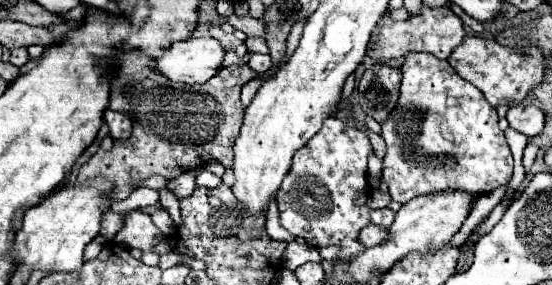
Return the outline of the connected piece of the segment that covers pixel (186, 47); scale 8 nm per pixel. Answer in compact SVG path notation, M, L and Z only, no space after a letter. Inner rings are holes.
M189 38L163 48L163 56L155 58L155 72L171 82L203 84L221 68L223 46L215 38Z

